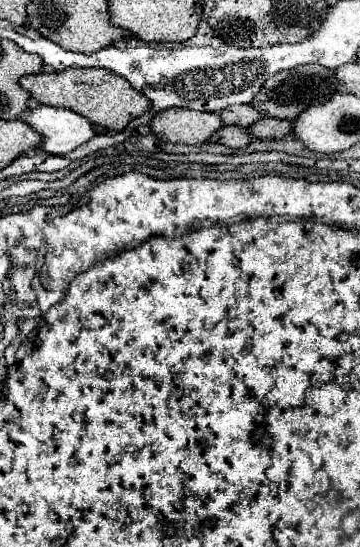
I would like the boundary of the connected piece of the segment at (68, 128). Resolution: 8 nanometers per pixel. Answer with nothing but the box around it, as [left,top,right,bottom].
[26,104,96,156]

